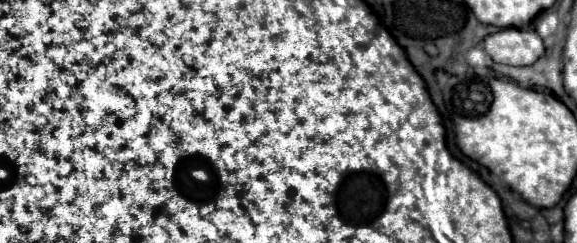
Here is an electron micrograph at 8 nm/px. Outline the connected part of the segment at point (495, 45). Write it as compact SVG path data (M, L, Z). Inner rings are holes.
M515 27L487 35L483 49L495 63L503 65L533 65L545 53L543 41L535 31L521 31Z

